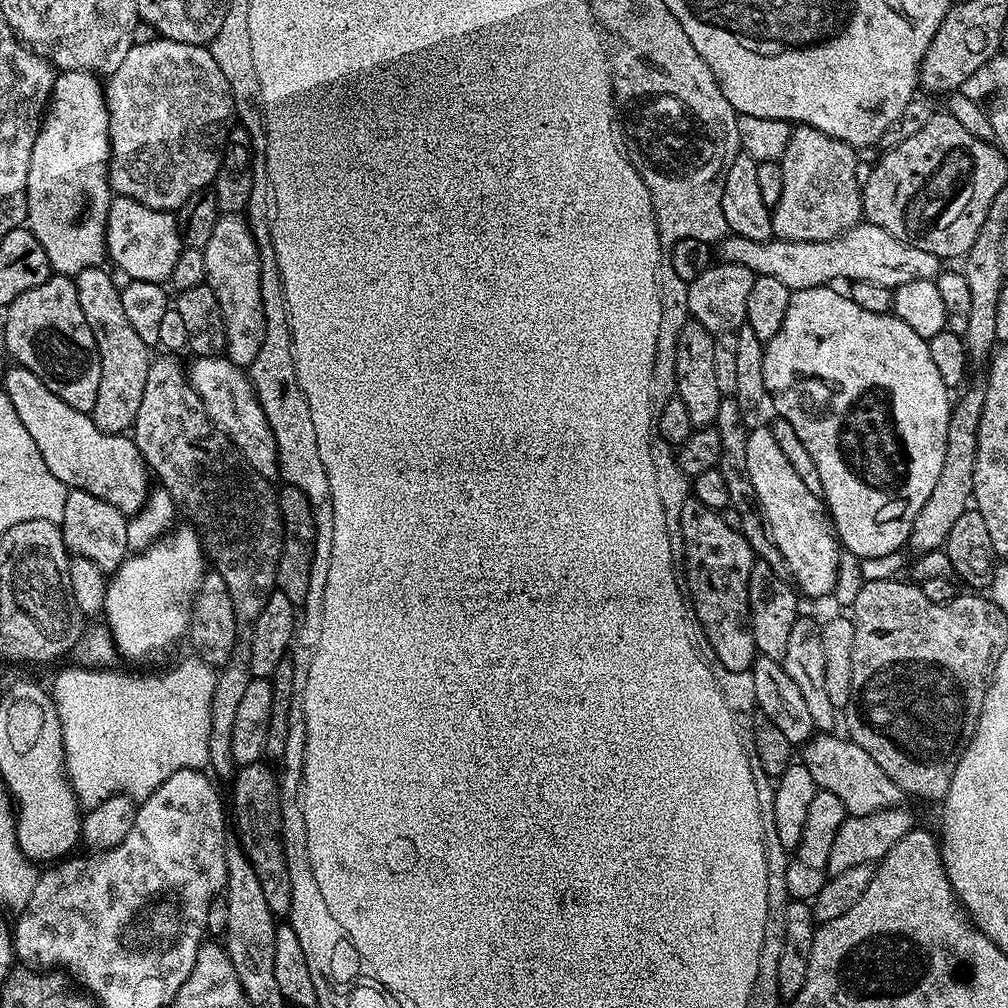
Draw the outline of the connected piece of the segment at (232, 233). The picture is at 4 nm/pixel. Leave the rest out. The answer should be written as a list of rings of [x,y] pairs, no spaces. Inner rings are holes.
[[[221,214],[214,222],[210,242],[202,249],[206,262],[206,283],[214,290],[226,326],[223,355],[238,367],[247,369],[254,362],[266,328],[260,285],[260,248],[252,237],[251,227],[243,215]]]

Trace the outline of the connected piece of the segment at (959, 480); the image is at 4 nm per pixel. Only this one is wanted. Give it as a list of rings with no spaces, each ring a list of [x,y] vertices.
[[[981,383],[970,387],[952,407],[951,417],[947,424],[947,444],[946,453],[942,462],[941,473],[934,482],[934,487],[930,490],[930,495],[926,498],[925,505],[918,510],[918,515],[914,518],[914,525],[911,527],[909,536],[909,547],[913,548],[913,553],[934,552],[943,547],[950,534],[957,518],[971,503],[974,484],[974,462],[977,456],[977,432],[978,423],[981,421],[982,406],[985,405],[985,390]]]

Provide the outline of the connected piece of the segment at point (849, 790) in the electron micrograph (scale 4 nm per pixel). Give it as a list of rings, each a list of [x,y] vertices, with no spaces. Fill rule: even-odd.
[[[816,734],[803,745],[803,763],[807,764],[817,789],[842,798],[842,806],[848,816],[869,816],[901,803],[900,787],[890,779],[886,770],[862,750],[851,738],[840,734]]]

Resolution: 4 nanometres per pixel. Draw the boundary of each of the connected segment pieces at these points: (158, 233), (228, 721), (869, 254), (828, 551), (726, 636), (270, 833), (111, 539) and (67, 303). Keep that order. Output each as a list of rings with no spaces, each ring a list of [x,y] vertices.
[[[113,195],[108,207],[104,246],[107,259],[115,267],[126,270],[133,281],[145,280],[147,284],[158,284],[171,277],[182,247],[173,213],[147,208],[142,202],[134,202],[134,198],[117,195]]]
[[[160,354],[160,357],[153,359],[148,366],[146,374],[146,390],[142,390],[142,406],[138,406],[138,414],[136,422],[130,429],[130,435],[135,440],[138,450],[142,454],[142,458],[148,463],[151,475],[156,476],[158,484],[169,491],[170,498],[176,504],[177,509],[181,513],[184,512],[189,516],[191,527],[195,528],[200,533],[200,543],[204,546],[204,555],[210,561],[211,567],[218,573],[222,574],[222,582],[226,582],[226,590],[230,590],[230,602],[234,602],[234,622],[236,623],[236,641],[234,642],[234,650],[230,654],[230,658],[219,669],[216,685],[214,686],[214,702],[210,708],[210,758],[208,764],[211,771],[217,777],[233,775],[234,769],[237,767],[236,760],[232,757],[232,735],[234,734],[234,718],[238,714],[238,706],[242,702],[242,697],[246,695],[246,686],[250,686],[250,682],[254,678],[252,675],[252,663],[250,662],[250,642],[252,641],[252,627],[254,622],[258,622],[258,614],[262,614],[262,606],[266,606],[266,602],[270,598],[272,592],[277,591],[276,587],[276,567],[280,561],[282,554],[282,546],[284,545],[284,519],[280,517],[280,502],[278,499],[277,489],[274,487],[273,481],[267,480],[264,476],[260,476],[252,467],[244,461],[243,456],[237,452],[236,448],[228,441],[227,436],[223,434],[213,434],[214,429],[208,415],[204,413],[202,402],[198,398],[198,394],[192,389],[192,384],[188,381],[188,374],[185,365],[180,365],[176,361],[177,357],[172,354]]]
[[[867,222],[855,224],[840,236],[822,242],[790,242],[775,238],[751,241],[729,234],[719,242],[718,256],[723,263],[746,266],[757,276],[778,278],[782,286],[793,292],[823,288],[836,282],[832,280],[861,280],[894,290],[911,280],[935,280],[942,271],[941,257],[930,254],[930,250],[912,248],[894,238],[894,234],[882,230],[882,226]]]
[[[761,426],[749,431],[746,438],[746,467],[750,482],[754,482],[768,533],[778,546],[795,587],[803,595],[804,592],[808,596],[830,595],[840,576],[842,557],[842,545],[836,535],[836,527],[823,499],[810,494],[810,489],[803,484],[802,478],[798,478],[794,466],[790,466],[786,454],[782,454],[771,427]]]
[[[689,498],[686,506],[682,506],[682,555],[686,558],[688,596],[691,611],[692,608],[696,611],[696,618],[708,639],[707,647],[714,650],[715,659],[722,662],[726,670],[747,672],[758,655],[748,617],[748,583],[754,553],[739,527],[732,525],[731,528],[724,518],[721,513],[710,506],[702,506],[702,502],[694,498]]]
[[[264,762],[243,765],[235,773],[232,782],[232,804],[236,807],[236,828],[240,831],[238,843],[250,858],[250,866],[254,866],[254,874],[258,874],[258,882],[262,882],[262,894],[266,894],[266,902],[270,910],[277,917],[287,917],[292,909],[292,887],[288,877],[290,856],[289,853],[284,853],[286,845],[280,829],[281,787],[276,782],[275,774],[264,765]]]
[[[72,490],[66,498],[64,516],[58,523],[69,553],[88,558],[103,573],[111,574],[130,552],[126,538],[128,519],[123,512],[110,506],[110,502],[102,502],[102,498],[94,498],[89,492]]]
[[[53,274],[42,286],[18,294],[14,302],[3,309],[4,348],[13,356],[19,367],[30,370],[50,386],[66,406],[91,413],[98,398],[98,378],[102,378],[102,366],[90,322],[82,314],[78,303],[78,290],[73,277]]]

